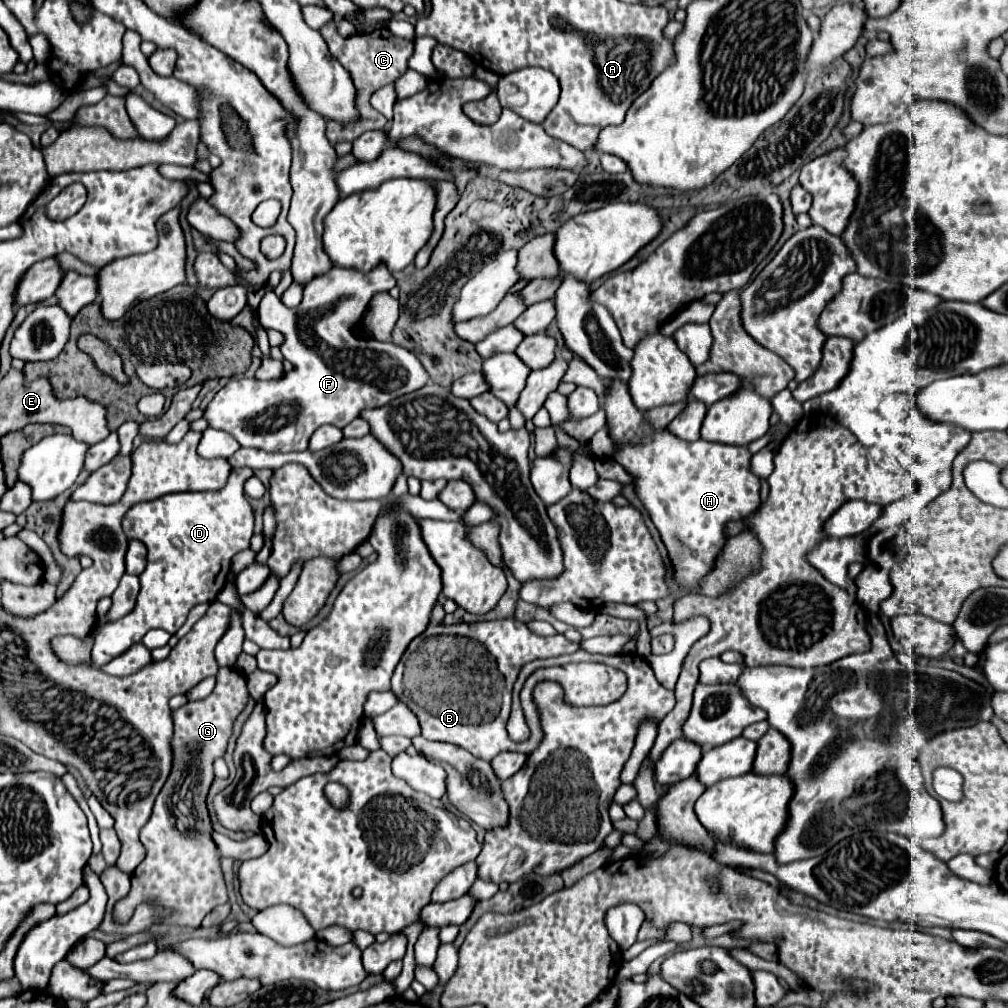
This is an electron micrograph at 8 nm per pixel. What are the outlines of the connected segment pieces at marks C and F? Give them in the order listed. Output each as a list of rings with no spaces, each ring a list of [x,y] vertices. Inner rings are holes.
[[[328,21],[322,29],[322,37],[332,53],[334,59],[340,61],[340,65],[350,73],[354,87],[356,87],[356,109],[360,113],[358,121],[354,123],[338,123],[338,121],[330,121],[326,123],[326,137],[332,145],[342,143],[342,141],[354,141],[356,137],[360,137],[364,131],[370,129],[382,129],[382,125],[386,125],[386,117],[382,117],[382,113],[378,113],[372,105],[370,105],[370,95],[384,87],[386,83],[396,81],[398,77],[402,77],[408,71],[408,59],[414,53],[414,41],[406,41],[402,37],[392,35],[388,29],[380,29],[374,31],[372,35],[352,35],[352,37],[342,37],[336,29],[336,21]]]
[[[332,265],[328,273],[314,277],[304,287],[304,299],[294,309],[288,309],[274,291],[268,291],[258,307],[260,325],[264,329],[276,329],[284,335],[284,343],[280,345],[280,351],[284,359],[294,365],[294,369],[290,373],[284,373],[280,379],[272,379],[272,381],[245,377],[231,378],[228,385],[222,387],[206,407],[204,419],[210,421],[210,427],[234,435],[242,447],[256,447],[266,453],[304,451],[308,449],[308,441],[312,433],[320,425],[332,423],[342,429],[350,421],[360,417],[364,409],[384,407],[392,399],[398,399],[406,393],[424,387],[428,383],[428,373],[414,353],[410,353],[408,349],[396,343],[382,343],[362,333],[362,317],[368,309],[370,299],[376,293],[388,293],[394,285],[396,279],[386,269],[386,265],[378,265],[368,273]],[[274,301],[280,301],[280,307],[274,307]]]

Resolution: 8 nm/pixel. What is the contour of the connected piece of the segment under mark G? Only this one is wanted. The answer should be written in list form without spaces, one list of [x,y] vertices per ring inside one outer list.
[[[220,667],[216,689],[212,691],[210,697],[206,697],[202,701],[190,701],[172,713],[172,719],[174,719],[174,737],[170,743],[172,745],[172,769],[170,769],[170,775],[160,791],[160,795],[156,797],[150,821],[142,827],[140,841],[146,847],[146,859],[130,875],[132,889],[130,889],[128,897],[116,903],[116,909],[114,909],[116,921],[126,923],[132,917],[136,905],[150,903],[150,905],[158,905],[162,909],[174,911],[160,925],[200,927],[202,919],[214,907],[228,901],[226,885],[224,885],[224,877],[222,877],[222,867],[220,867],[220,855],[218,855],[216,843],[212,839],[214,829],[212,829],[210,813],[206,807],[206,797],[208,797],[210,785],[214,781],[214,767],[212,767],[214,759],[224,757],[226,747],[228,747],[228,739],[230,739],[232,727],[234,727],[232,723],[244,711],[244,707],[248,705],[248,699],[250,699],[250,695],[246,689],[244,675],[238,673],[238,669],[234,669],[234,667]]]

